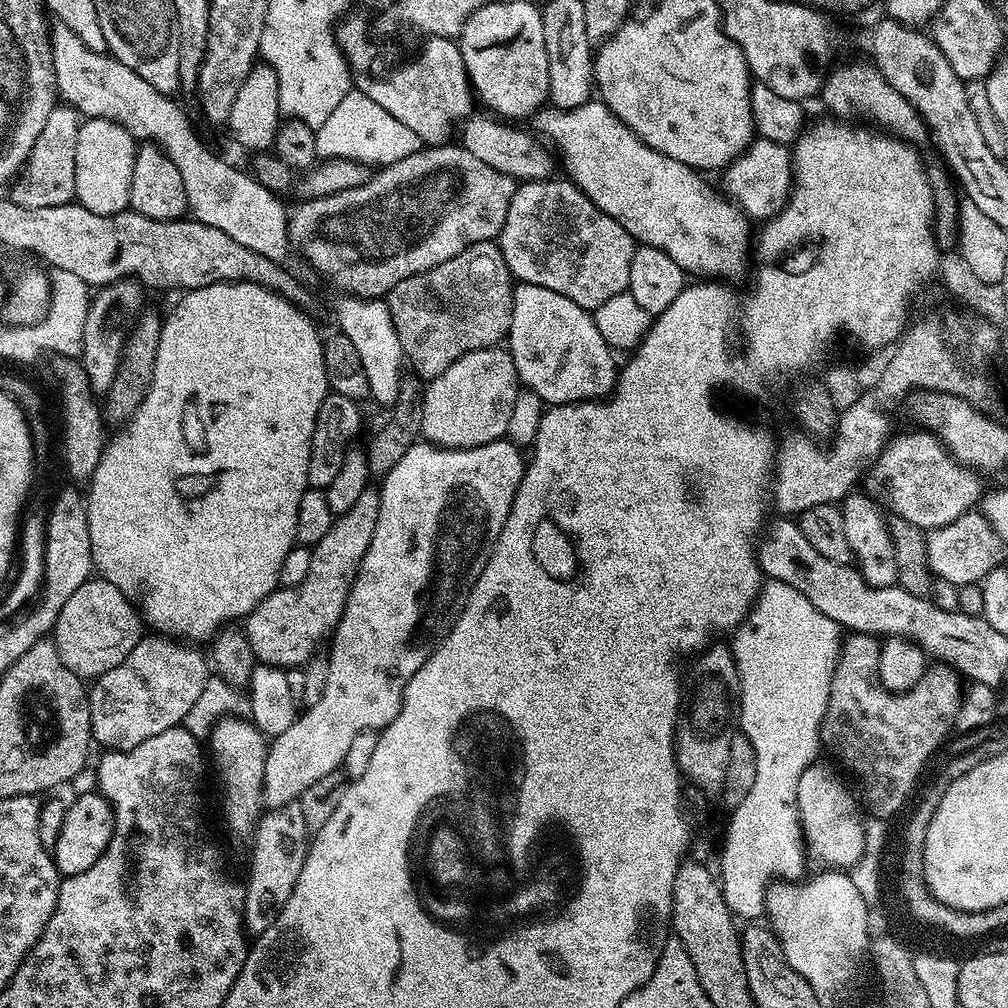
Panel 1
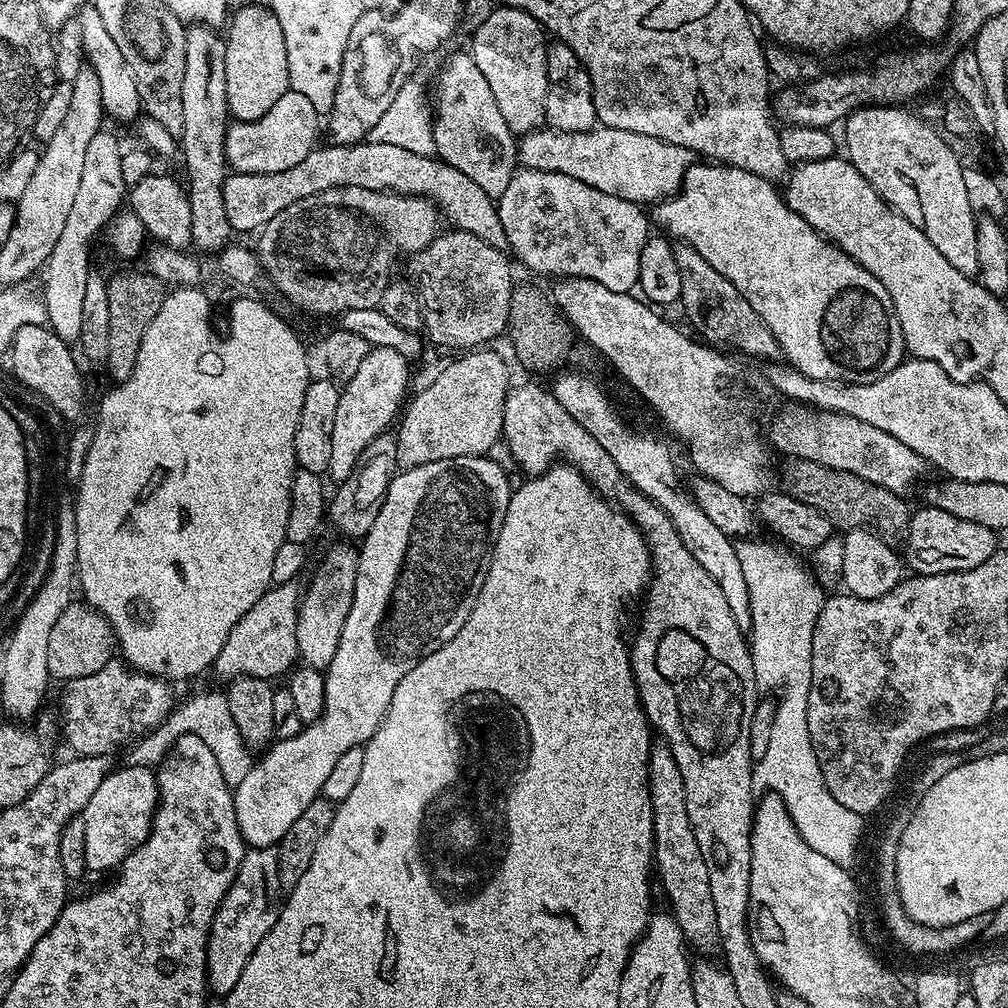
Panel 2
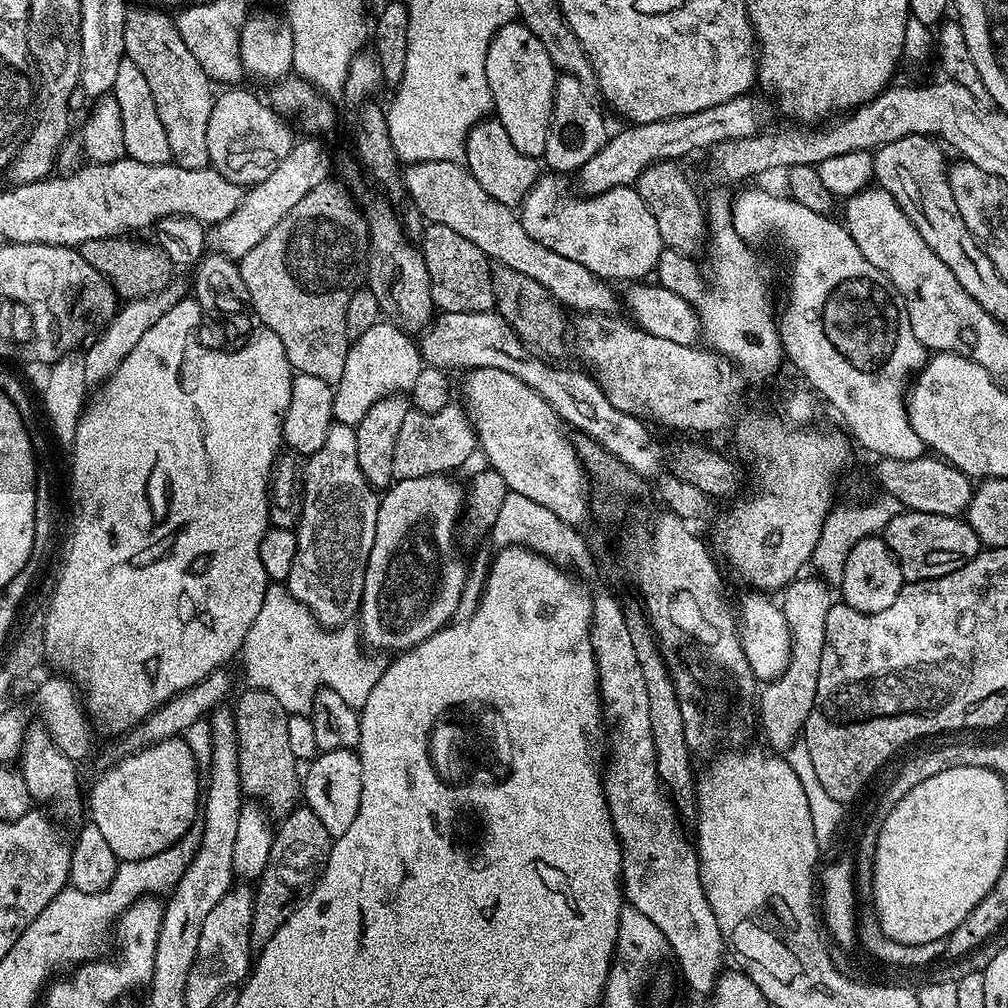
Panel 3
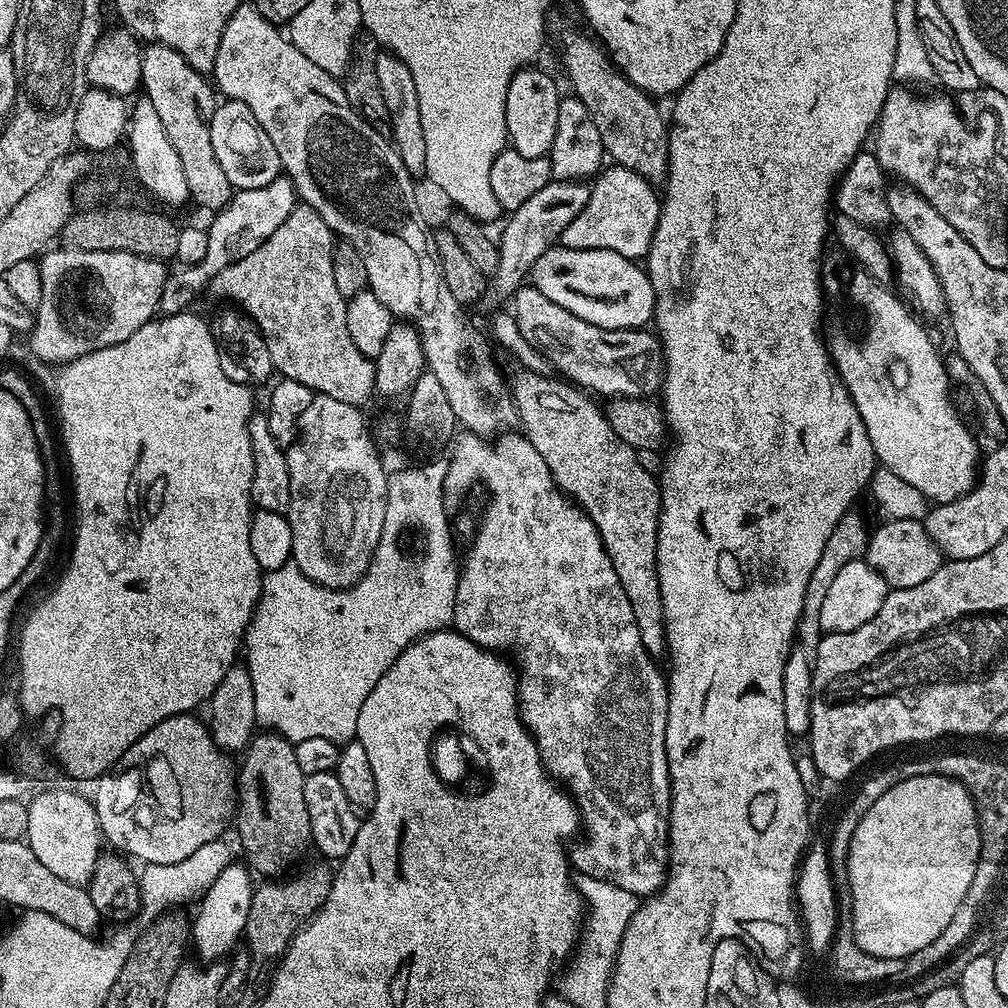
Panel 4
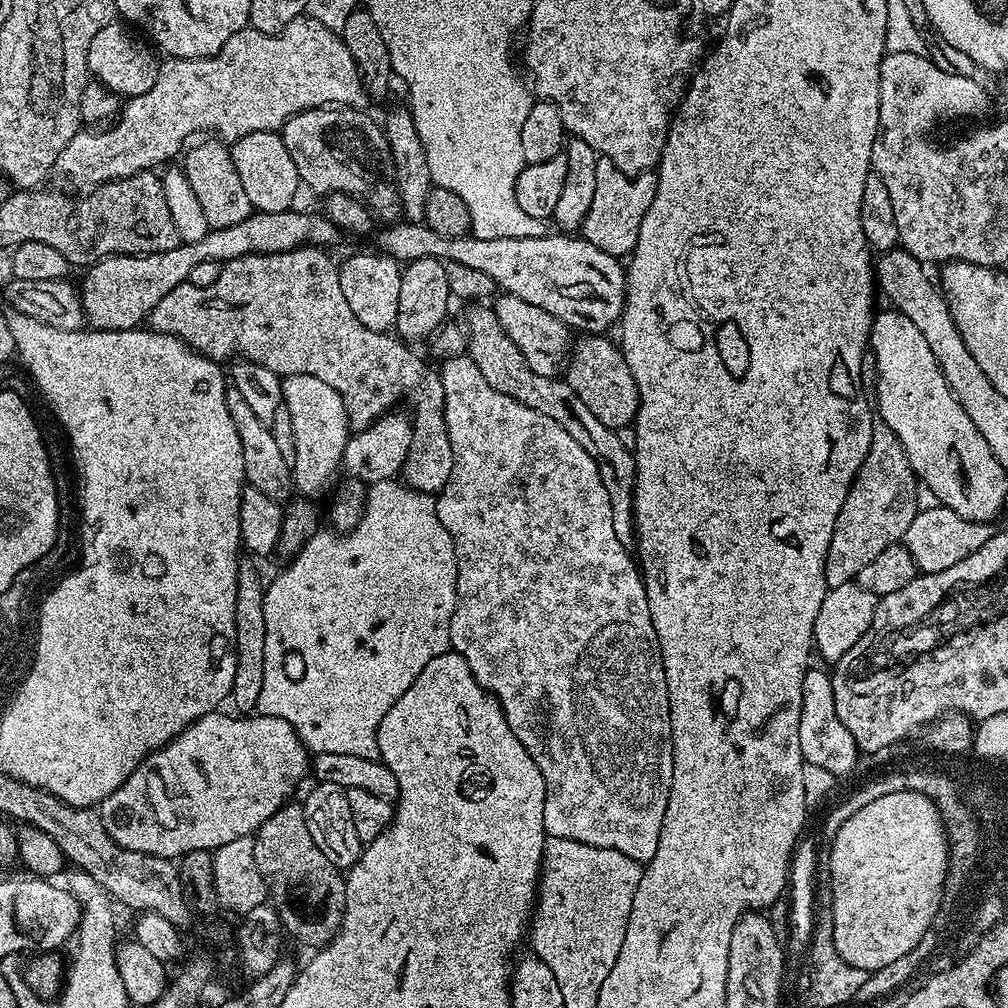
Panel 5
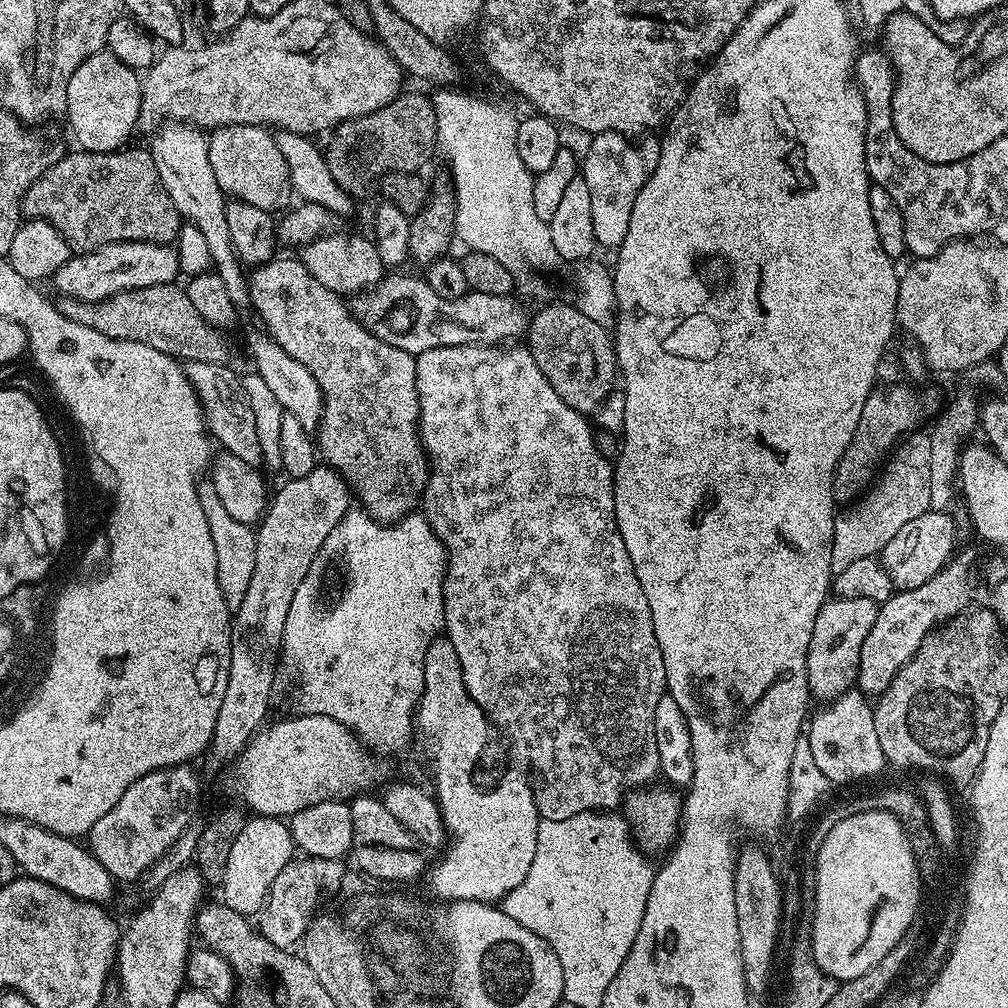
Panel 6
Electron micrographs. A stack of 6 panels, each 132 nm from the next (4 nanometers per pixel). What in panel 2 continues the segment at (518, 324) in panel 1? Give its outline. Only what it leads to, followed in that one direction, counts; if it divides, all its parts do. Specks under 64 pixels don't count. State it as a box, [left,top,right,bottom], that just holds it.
[550,371,751,630]

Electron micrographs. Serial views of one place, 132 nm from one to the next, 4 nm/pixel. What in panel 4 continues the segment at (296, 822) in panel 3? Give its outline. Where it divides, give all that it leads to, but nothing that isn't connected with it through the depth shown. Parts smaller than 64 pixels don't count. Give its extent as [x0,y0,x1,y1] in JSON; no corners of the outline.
[242,863,334,969]

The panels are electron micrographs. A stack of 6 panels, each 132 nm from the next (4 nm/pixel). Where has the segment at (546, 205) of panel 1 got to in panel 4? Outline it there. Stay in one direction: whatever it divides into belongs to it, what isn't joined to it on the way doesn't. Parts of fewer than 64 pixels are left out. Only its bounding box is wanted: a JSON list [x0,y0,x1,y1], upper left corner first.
[560,164,662,261]

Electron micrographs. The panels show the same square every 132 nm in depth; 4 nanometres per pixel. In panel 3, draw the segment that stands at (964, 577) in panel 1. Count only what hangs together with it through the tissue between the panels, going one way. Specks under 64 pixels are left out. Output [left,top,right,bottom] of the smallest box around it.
[882,510,982,581]

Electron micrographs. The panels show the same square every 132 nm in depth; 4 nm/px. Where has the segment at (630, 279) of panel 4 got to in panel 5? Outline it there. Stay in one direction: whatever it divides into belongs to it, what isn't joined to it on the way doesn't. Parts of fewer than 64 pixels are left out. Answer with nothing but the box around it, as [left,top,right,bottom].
[375,222,625,333]

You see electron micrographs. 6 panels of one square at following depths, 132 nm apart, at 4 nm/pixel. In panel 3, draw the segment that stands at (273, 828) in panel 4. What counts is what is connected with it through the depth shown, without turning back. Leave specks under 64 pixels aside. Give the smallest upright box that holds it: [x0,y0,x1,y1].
[234,686,302,818]

